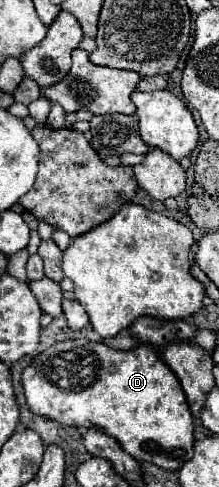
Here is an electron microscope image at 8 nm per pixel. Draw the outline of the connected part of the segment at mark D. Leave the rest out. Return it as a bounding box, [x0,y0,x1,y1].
[23,337,193,471]

